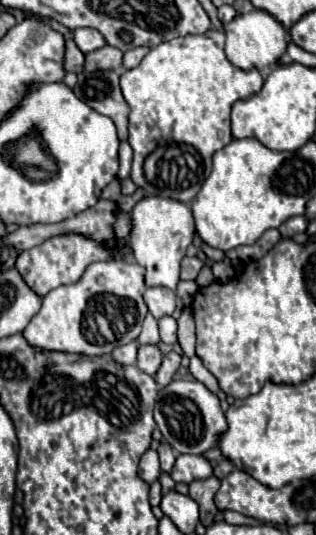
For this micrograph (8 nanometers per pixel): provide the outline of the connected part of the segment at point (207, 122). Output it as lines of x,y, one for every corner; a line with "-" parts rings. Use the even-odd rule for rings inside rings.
210,29
208,33
202,35
186,35
178,37
172,41
164,41
156,47
150,49
150,53
132,69
124,71
120,77
120,87
126,103
130,105
130,137
128,143
134,149
134,159
132,159
132,181
144,189
148,185
148,179
144,177
142,163
156,145
164,145
168,141
180,141
192,145
200,157
204,157
204,165
212,165
212,155
226,147
232,141
230,133
230,109
238,99
246,99
252,93
262,89
262,75
258,69
236,69
224,53
224,31

